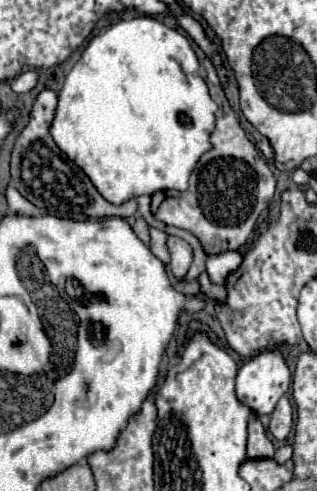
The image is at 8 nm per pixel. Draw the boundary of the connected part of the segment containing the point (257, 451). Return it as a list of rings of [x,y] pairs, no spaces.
[[[255,414],[249,416],[249,442],[247,442],[247,458],[273,458],[275,446],[267,438],[263,424]]]

